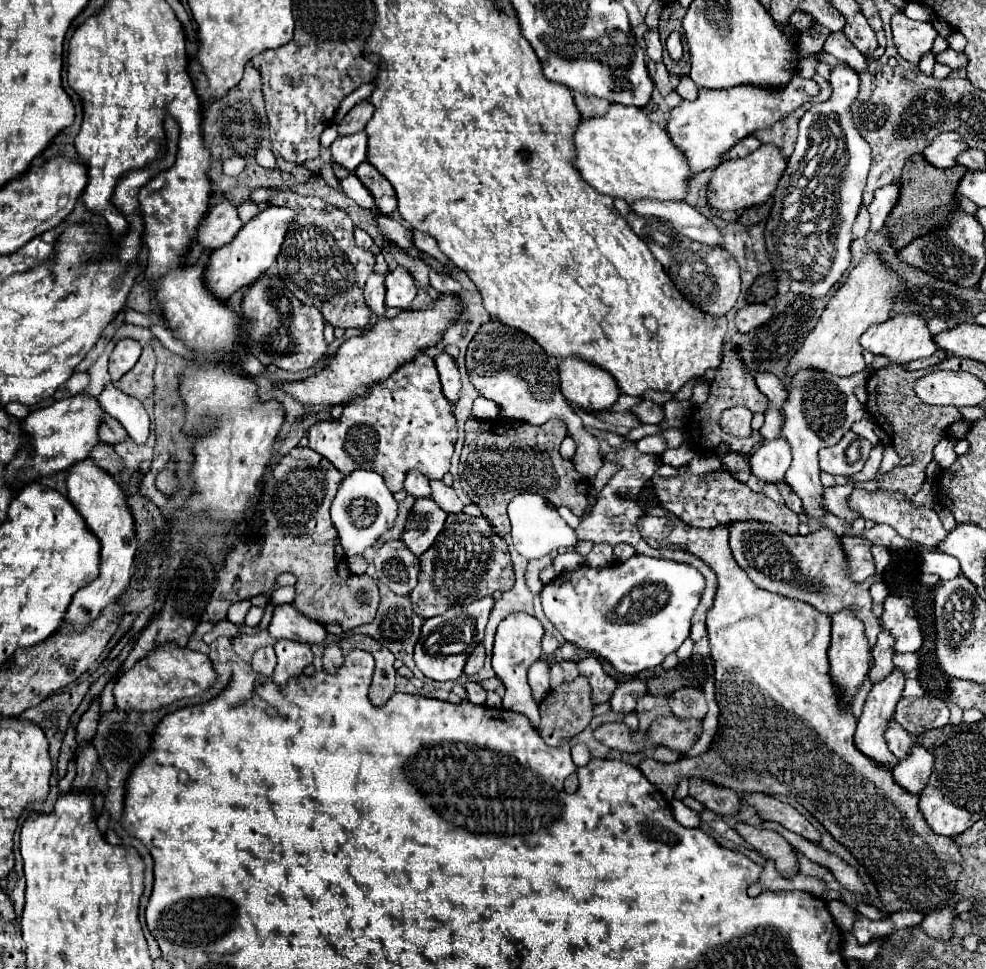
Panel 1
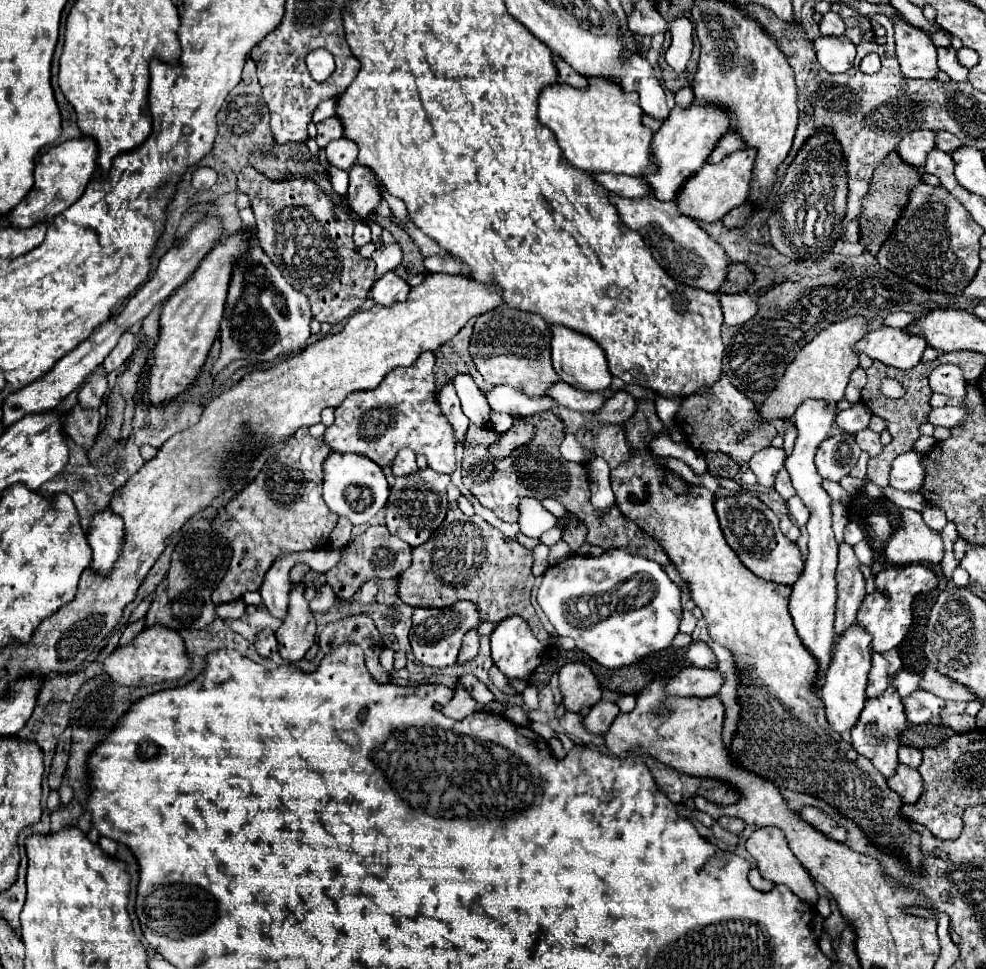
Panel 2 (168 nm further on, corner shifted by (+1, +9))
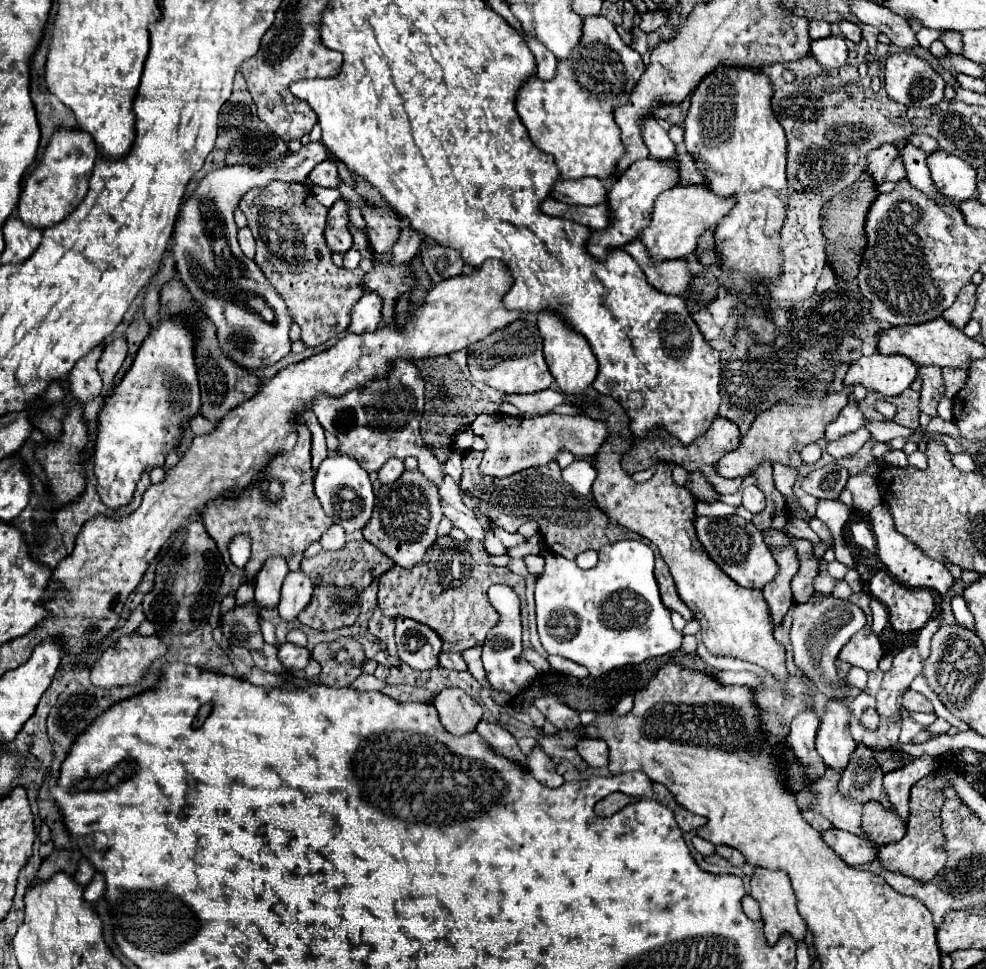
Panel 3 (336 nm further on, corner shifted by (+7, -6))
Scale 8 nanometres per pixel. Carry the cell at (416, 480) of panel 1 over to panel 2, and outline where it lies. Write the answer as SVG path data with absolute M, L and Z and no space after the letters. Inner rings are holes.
M400 449L398 457L394 457L394 461L392 461L392 473L396 477L404 477L404 475L410 475L414 471L418 471L416 455L410 449Z

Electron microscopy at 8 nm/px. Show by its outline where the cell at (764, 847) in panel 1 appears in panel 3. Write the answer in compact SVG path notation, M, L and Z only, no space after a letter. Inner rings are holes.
M756 868L752 874L752 890L750 896L758 900L764 920L764 934L770 944L774 944L782 932L790 932L794 940L802 940L806 936L806 922L796 908L796 894L790 884L790 878L784 870L770 870L770 868Z

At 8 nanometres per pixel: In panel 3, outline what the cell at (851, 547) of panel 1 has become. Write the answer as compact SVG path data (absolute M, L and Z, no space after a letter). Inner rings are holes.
M820 594L812 596L806 604L798 604L794 608L794 622L792 622L792 648L794 648L794 662L798 668L808 668L808 676L812 676L816 688L828 696L828 698L842 698L850 700L858 696L856 688L848 688L840 678L834 668L834 660L842 646L850 640L852 634L862 630L866 626L866 614L862 608L856 604L830 596L830 594Z

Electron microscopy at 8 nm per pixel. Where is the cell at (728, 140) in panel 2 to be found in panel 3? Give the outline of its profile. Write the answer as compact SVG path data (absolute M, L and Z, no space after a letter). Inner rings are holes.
M688 152L680 154L680 184L702 184L704 176L696 168L694 158Z

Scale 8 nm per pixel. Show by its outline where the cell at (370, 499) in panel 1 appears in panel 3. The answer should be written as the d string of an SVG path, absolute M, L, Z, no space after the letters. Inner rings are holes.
M338 452L328 454L328 458L320 464L320 468L314 476L314 492L316 492L318 500L322 502L324 512L336 524L340 524L346 532L362 530L368 524L368 520L372 518L372 508L376 502L372 482L368 478L368 472L362 470L360 464L356 460L352 460L350 456L344 456Z

